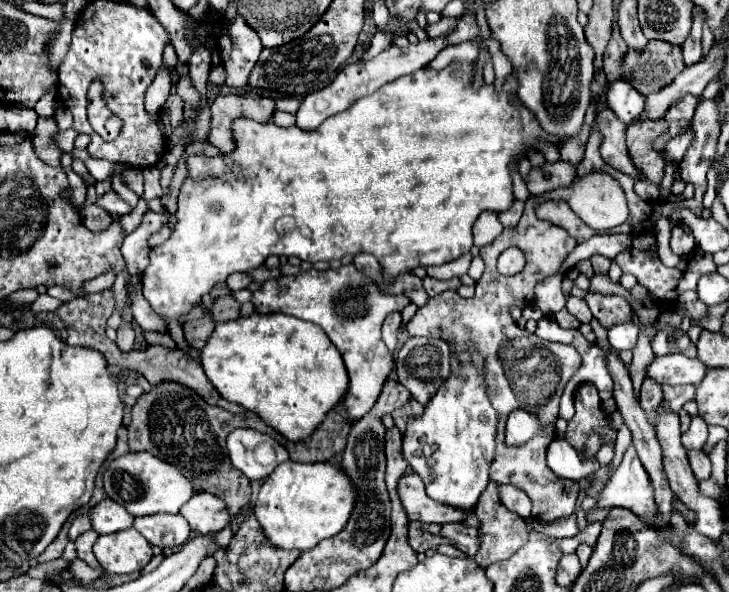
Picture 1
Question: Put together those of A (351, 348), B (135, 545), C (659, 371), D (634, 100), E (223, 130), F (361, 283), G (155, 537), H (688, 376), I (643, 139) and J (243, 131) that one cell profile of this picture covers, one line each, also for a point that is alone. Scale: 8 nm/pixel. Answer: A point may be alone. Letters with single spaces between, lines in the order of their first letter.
A F
B
C H
D
E
G
I
J

